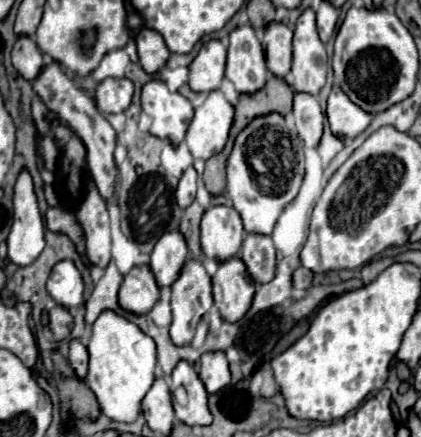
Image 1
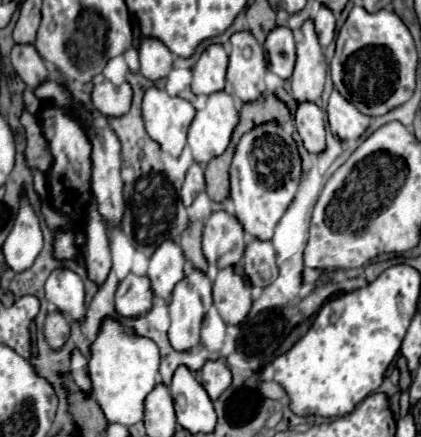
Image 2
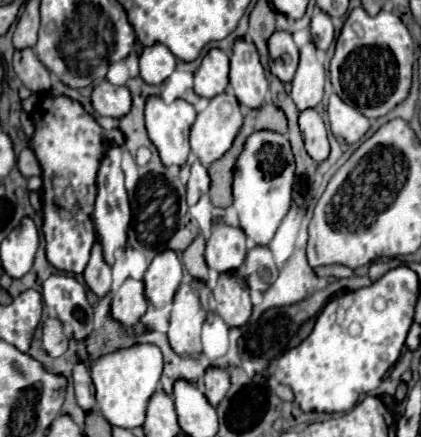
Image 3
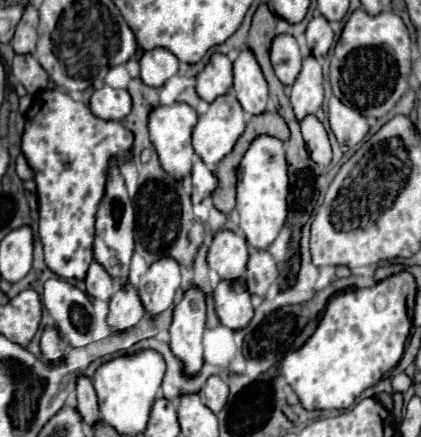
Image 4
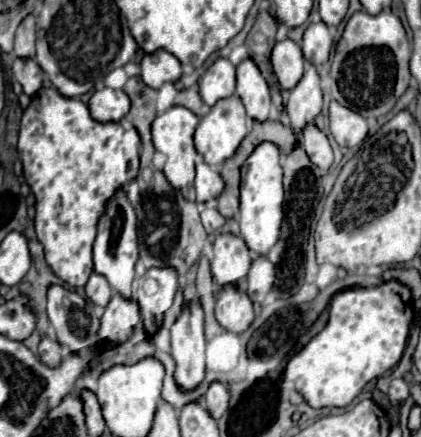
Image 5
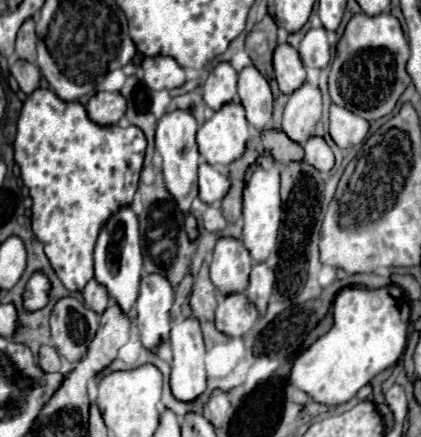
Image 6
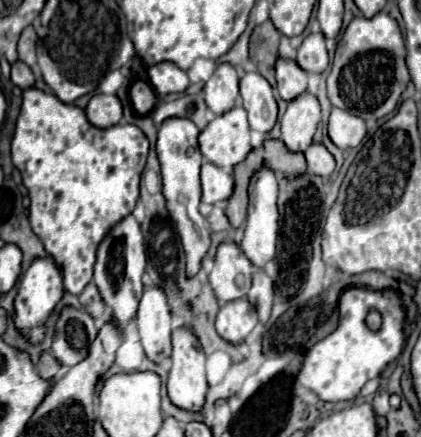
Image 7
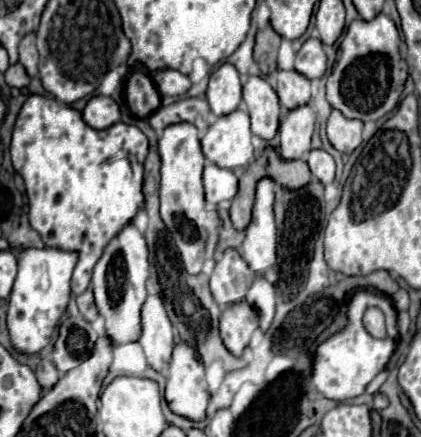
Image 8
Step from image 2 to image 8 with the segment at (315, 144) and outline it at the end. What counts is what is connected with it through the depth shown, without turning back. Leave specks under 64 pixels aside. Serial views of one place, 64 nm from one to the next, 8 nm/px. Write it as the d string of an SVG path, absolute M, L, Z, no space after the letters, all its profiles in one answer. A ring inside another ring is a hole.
M310 150L306 162L310 166L312 176L318 178L322 184L334 182L336 166L334 166L334 158L326 150Z

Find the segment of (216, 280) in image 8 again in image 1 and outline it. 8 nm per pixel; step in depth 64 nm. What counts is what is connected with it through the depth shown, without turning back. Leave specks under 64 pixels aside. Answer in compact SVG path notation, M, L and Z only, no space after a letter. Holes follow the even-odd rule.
M210 206L204 210L200 222L200 240L208 258L224 262L236 256L244 234L240 214L232 206Z

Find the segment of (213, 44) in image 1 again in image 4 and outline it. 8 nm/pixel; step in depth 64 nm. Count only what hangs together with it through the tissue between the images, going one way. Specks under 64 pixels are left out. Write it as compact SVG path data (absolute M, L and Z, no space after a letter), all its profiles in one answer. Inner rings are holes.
M212 54L210 62L196 76L196 92L206 102L216 100L232 88L232 62L224 54Z

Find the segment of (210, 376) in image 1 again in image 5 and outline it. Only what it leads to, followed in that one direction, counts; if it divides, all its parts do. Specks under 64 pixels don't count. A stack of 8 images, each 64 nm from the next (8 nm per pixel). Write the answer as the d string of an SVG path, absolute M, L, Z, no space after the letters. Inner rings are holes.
M212 382L208 392L202 396L202 404L206 406L206 410L218 420L222 414L227 414L228 408L228 388L222 382Z

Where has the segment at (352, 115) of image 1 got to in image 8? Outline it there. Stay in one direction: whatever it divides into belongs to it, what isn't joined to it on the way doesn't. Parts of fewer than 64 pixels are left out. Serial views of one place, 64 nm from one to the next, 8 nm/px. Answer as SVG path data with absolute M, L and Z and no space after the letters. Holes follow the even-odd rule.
M332 110L326 130L330 144L340 152L352 152L362 142L362 122L346 118L340 110Z

